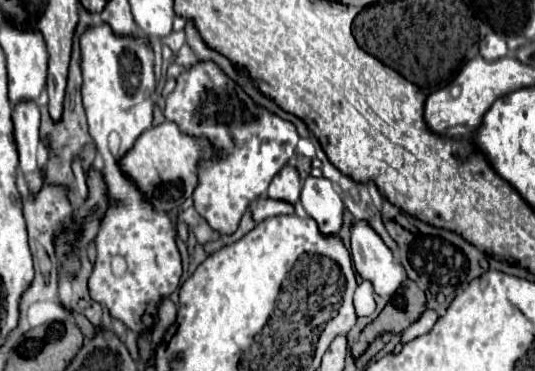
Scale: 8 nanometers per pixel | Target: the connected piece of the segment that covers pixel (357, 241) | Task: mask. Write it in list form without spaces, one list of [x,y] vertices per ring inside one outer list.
[[[362,222],[352,226],[352,262],[362,280],[368,280],[374,292],[382,298],[390,298],[406,280],[404,268],[394,260],[390,248],[380,236]]]

